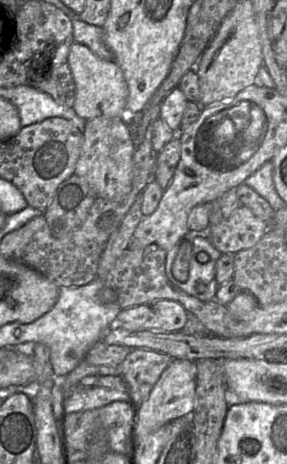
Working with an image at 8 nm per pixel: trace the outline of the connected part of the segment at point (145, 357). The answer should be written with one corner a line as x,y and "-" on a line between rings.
133,349
122,363
121,377
124,379
131,399
137,408
150,395
162,373
173,361
172,357
149,349

